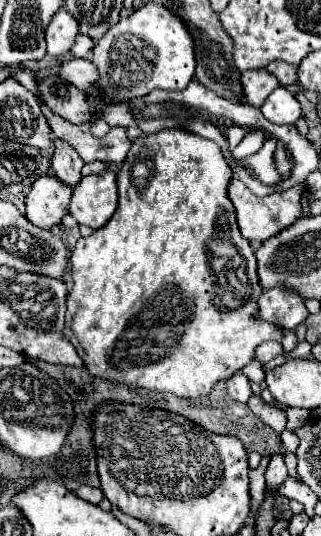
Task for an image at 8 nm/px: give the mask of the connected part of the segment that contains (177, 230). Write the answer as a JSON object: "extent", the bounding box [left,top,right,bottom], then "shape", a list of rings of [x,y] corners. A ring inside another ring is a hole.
{"extent":[63,130,283,398],"shape":[[[165,130],[133,142],[117,174],[117,186],[119,186],[117,212],[103,228],[95,230],[93,236],[79,238],[69,258],[73,288],[67,294],[67,314],[65,314],[63,336],[77,348],[77,354],[81,356],[91,376],[103,378],[111,384],[145,388],[159,394],[175,394],[179,398],[199,398],[199,396],[207,396],[217,382],[231,378],[237,370],[247,366],[253,360],[253,352],[261,342],[265,340],[281,342],[283,332],[279,328],[273,328],[273,324],[261,324],[261,320],[253,320],[253,312],[257,312],[257,298],[261,296],[261,286],[257,280],[257,260],[253,256],[249,242],[243,240],[237,228],[233,204],[229,204],[229,198],[225,196],[225,184],[229,184],[229,176],[233,176],[233,172],[225,162],[221,148],[185,130]]]}

